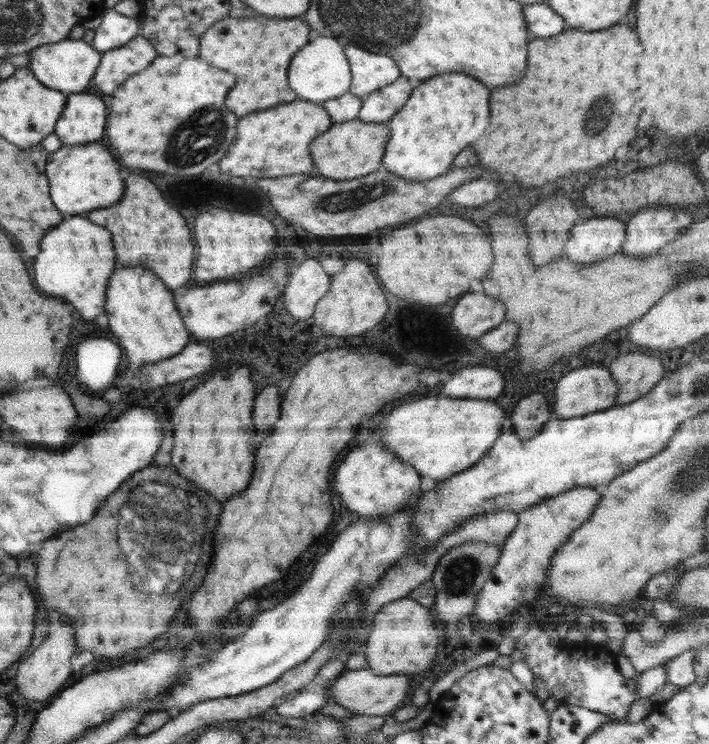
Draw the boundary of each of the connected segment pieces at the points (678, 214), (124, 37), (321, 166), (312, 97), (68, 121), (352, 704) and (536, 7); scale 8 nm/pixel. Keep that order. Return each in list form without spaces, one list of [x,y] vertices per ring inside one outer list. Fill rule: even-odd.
[[[672,206],[649,208],[626,220],[626,239],[621,254],[634,257],[656,255],[664,244],[668,246],[679,238],[674,236],[676,232],[693,222],[692,209],[680,210],[680,207]]]
[[[109,8],[104,11],[102,22],[95,29],[92,42],[94,50],[101,54],[125,45],[138,35],[139,21]]]
[[[354,119],[342,124],[333,124],[320,138],[310,144],[316,176],[332,180],[360,178],[379,170],[390,139],[390,128],[384,122],[362,122]]]
[[[320,36],[320,38],[309,41],[292,58],[290,68],[288,68],[288,82],[290,82],[292,91],[298,92],[298,99],[314,103],[321,104],[348,93],[351,70],[343,46],[330,36]]]
[[[70,94],[54,133],[61,146],[76,146],[96,142],[106,130],[106,108],[98,96]]]
[[[372,669],[346,671],[329,683],[327,690],[332,695],[332,702],[346,707],[355,715],[388,715],[400,707],[410,694],[412,678],[405,674],[377,675]]]
[[[546,3],[524,5],[522,13],[530,38],[550,38],[570,29]]]

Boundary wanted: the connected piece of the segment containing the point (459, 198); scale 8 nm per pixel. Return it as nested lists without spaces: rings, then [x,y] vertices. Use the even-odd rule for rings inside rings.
[[[472,180],[468,184],[456,187],[450,191],[449,198],[456,206],[482,206],[496,198],[496,188],[500,182],[490,180]]]

